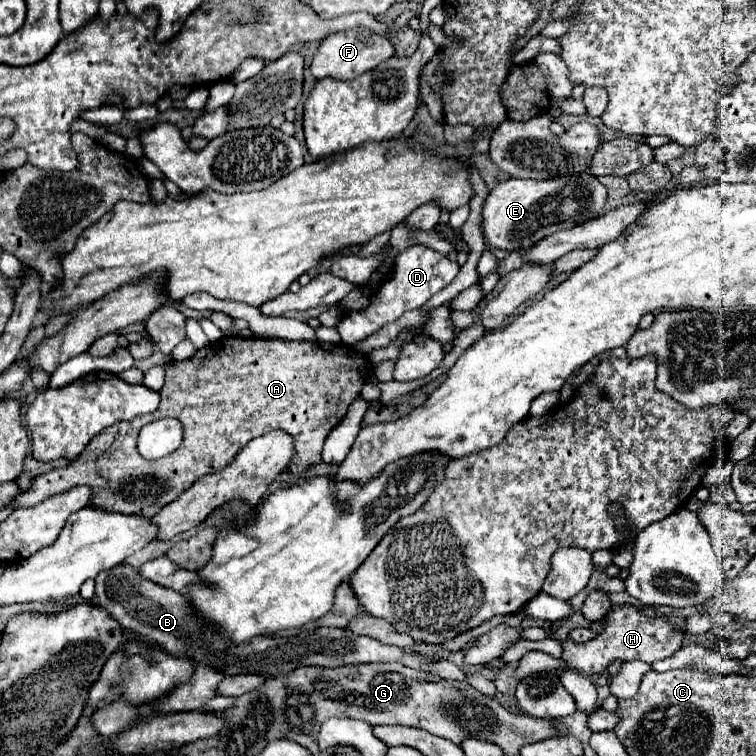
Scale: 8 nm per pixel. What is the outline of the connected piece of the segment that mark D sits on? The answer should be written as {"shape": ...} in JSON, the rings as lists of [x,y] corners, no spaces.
{"shape":[[[414,245],[410,249],[406,249],[404,253],[400,253],[396,257],[396,265],[394,265],[394,275],[390,275],[370,297],[370,305],[366,311],[362,313],[350,313],[344,315],[338,323],[338,331],[340,337],[346,345],[354,345],[356,341],[366,339],[368,335],[376,333],[380,327],[384,327],[386,323],[396,321],[402,313],[422,307],[432,295],[436,295],[438,291],[442,291],[444,287],[448,287],[452,283],[452,279],[456,279],[460,271],[460,265],[456,261],[450,261],[446,255],[428,249],[424,245]]]}

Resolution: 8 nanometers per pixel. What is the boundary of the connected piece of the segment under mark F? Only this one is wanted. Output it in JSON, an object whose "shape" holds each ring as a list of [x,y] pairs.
{"shape":[[[358,27],[358,29],[352,29],[352,31],[330,33],[328,37],[324,37],[318,51],[314,53],[314,61],[310,65],[310,71],[316,79],[324,79],[324,77],[356,79],[358,75],[374,69],[376,65],[380,65],[382,61],[386,61],[392,55],[394,55],[394,47],[386,37],[376,35],[370,29]]]}

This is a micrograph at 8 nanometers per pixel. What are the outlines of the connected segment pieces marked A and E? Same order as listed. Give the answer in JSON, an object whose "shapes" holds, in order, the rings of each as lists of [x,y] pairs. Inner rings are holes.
{"shapes":[[[[238,335],[222,337],[206,345],[204,349],[198,349],[196,355],[186,361],[166,363],[164,369],[166,369],[166,383],[160,389],[162,401],[154,413],[140,415],[124,423],[114,423],[114,427],[104,429],[88,443],[88,447],[68,467],[52,469],[44,475],[38,475],[32,487],[18,495],[14,505],[32,507],[44,501],[46,497],[68,491],[76,485],[88,485],[94,491],[90,505],[104,507],[108,511],[128,513],[128,515],[136,513],[136,515],[152,517],[164,505],[180,497],[180,493],[186,491],[202,475],[224,469],[240,451],[240,447],[244,447],[250,439],[260,437],[272,429],[282,429],[298,441],[296,455],[290,461],[288,469],[292,473],[302,473],[310,465],[320,463],[322,445],[328,433],[344,419],[348,405],[360,395],[360,387],[366,381],[364,357],[352,351],[350,347],[344,349],[344,345],[320,343],[320,341],[286,341],[286,339],[238,337]],[[162,417],[174,417],[182,423],[184,429],[182,445],[162,459],[152,459],[152,461],[144,459],[136,447],[138,431],[146,423],[152,423]]],[[[590,173],[564,175],[560,179],[506,179],[494,187],[484,203],[482,231],[486,243],[496,249],[516,251],[538,243],[540,239],[592,221],[604,213],[608,189]]]]}

